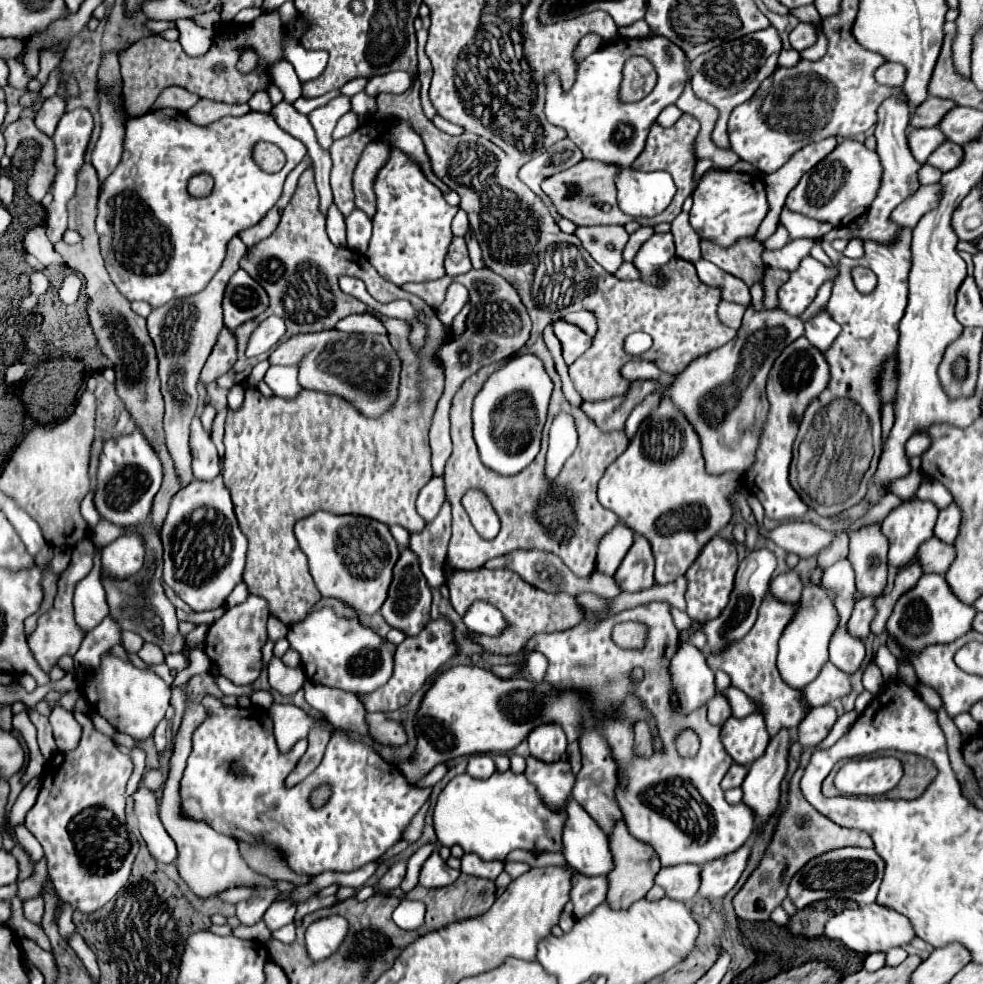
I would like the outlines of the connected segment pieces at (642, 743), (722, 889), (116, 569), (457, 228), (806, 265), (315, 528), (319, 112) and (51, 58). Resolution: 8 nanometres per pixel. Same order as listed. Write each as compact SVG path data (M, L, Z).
M636 724L634 734L636 734L636 752L642 756L650 756L654 750L654 738L652 738L650 728Z
M750 844L740 846L736 852L716 858L700 866L700 896L702 898L722 898L734 888L740 874L746 868L750 856Z
M122 536L103 549L102 569L115 580L128 578L144 564L144 548L138 536Z
M458 210L458 214L452 220L452 234L454 236L464 236L466 228L468 228L468 216L466 216L464 210Z
M806 256L798 270L794 270L788 278L778 288L778 310L790 314L790 316L800 316L816 298L818 288L822 286L824 280L834 278L838 274L836 268L826 268L812 256Z
M316 512L300 520L300 536L304 536L304 542L306 542L306 556L308 556L310 572L326 572L326 598L336 598L356 608L362 614L376 614L380 610L380 606L384 604L388 596L388 586L392 582L392 568L400 556L398 544L392 538L386 524L374 518L356 516L356 514L336 516L330 512Z
M336 96L328 104L324 104L320 108L314 108L308 114L310 124L316 130L318 144L322 144L322 148L330 148L332 146L332 130L334 130L338 118L342 114L346 114L348 110L350 110L350 98L348 96Z
M44 52L44 54L40 54L40 74L38 74L38 82L40 82L42 86L46 84L50 72L52 72L54 68L58 68L58 64L60 64L58 54L52 54L52 52Z

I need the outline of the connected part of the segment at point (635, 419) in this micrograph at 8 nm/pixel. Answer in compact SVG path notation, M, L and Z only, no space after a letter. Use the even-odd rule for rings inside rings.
M648 396L638 408L634 408L634 412L628 416L626 426L624 426L624 434L626 434L628 440L634 436L634 432L636 432L638 426L640 426L640 422L642 422L642 420L650 414L650 410L652 410L654 406L658 406L658 404L660 404L660 398L658 398L658 396Z

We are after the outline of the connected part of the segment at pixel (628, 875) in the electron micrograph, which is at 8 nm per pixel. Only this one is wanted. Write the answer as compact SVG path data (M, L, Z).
M616 822L612 836L608 836L610 842L610 852L614 856L614 868L612 872L606 876L608 880L608 894L606 894L606 902L610 908L628 908L632 906L636 900L644 898L648 888L654 886L654 876L660 868L660 860L654 852L654 848L650 848L648 844L642 844L640 840L634 840L634 836L630 836L630 832L626 830L624 822Z

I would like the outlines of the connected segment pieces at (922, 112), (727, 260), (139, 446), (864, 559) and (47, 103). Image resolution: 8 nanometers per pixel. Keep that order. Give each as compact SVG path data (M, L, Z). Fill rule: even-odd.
M928 96L920 106L914 108L912 116L910 116L910 126L914 128L930 128L930 126L936 126L942 116L954 108L956 104L950 104L950 100L942 100L942 98L934 98L934 96Z
M742 238L730 248L722 248L708 240L701 241L702 257L730 274L742 278L748 286L762 282L764 264L760 254L764 252L762 244L752 238Z
M134 430L128 436L116 436L104 440L100 464L98 464L98 484L94 490L94 506L100 516L112 524L140 524L148 518L154 494L162 482L162 464L156 452L150 448L142 432Z
M870 524L860 530L854 530L848 534L850 536L850 552L848 560L852 562L852 568L856 572L856 588L864 596L882 596L886 588L886 578L888 578L888 542L886 536L880 532L880 524Z
M52 96L52 98L44 100L42 108L36 112L36 118L34 118L38 130L52 138L52 134L54 134L54 130L56 130L56 124L58 124L60 116L64 114L64 108L66 108L64 98Z

